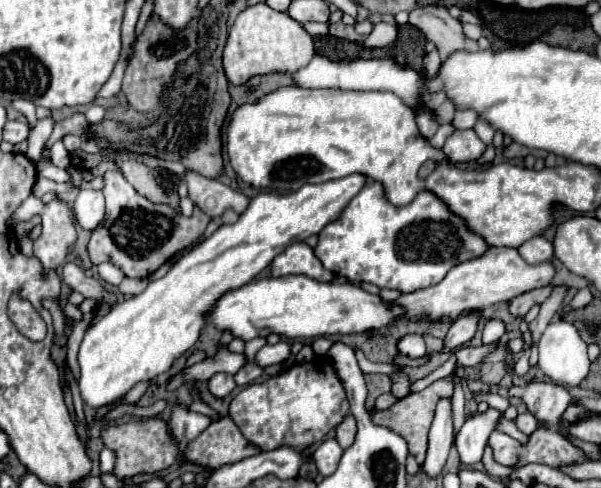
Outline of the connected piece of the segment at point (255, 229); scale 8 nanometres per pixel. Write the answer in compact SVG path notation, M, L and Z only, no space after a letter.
M350 174L340 180L330 180L324 184L304 184L300 190L290 194L258 194L252 198L246 212L240 216L236 224L222 224L210 238L206 238L192 252L182 256L164 278L150 280L146 290L130 300L116 304L104 318L100 318L92 328L86 330L86 336L80 346L78 362L80 362L80 382L82 398L88 406L100 408L118 398L122 398L134 384L146 382L162 372L166 372L172 362L190 350L200 338L206 322L208 310L212 310L212 302L226 294L228 290L236 290L236 286L244 286L260 274L280 252L284 252L290 244L302 242L312 234L318 234L328 222L336 220L344 206L360 192L366 176Z

